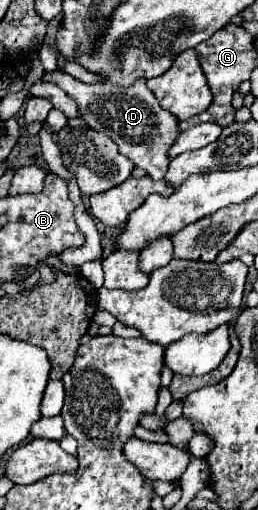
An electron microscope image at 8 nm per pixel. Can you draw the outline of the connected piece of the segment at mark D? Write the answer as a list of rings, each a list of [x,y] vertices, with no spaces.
[[[50,72],[42,76],[46,82],[54,82],[58,84],[72,100],[76,100],[78,110],[80,110],[80,118],[98,132],[104,132],[106,136],[110,136],[116,144],[120,154],[124,154],[126,158],[130,158],[136,166],[140,166],[142,170],[148,172],[148,176],[152,176],[154,180],[164,178],[166,168],[168,168],[168,150],[172,148],[174,140],[180,134],[178,128],[178,118],[160,108],[156,96],[152,94],[152,90],[146,86],[144,78],[138,78],[134,84],[130,86],[118,86],[118,84],[84,84],[80,80],[76,80],[74,76],[66,74],[66,72]]]

